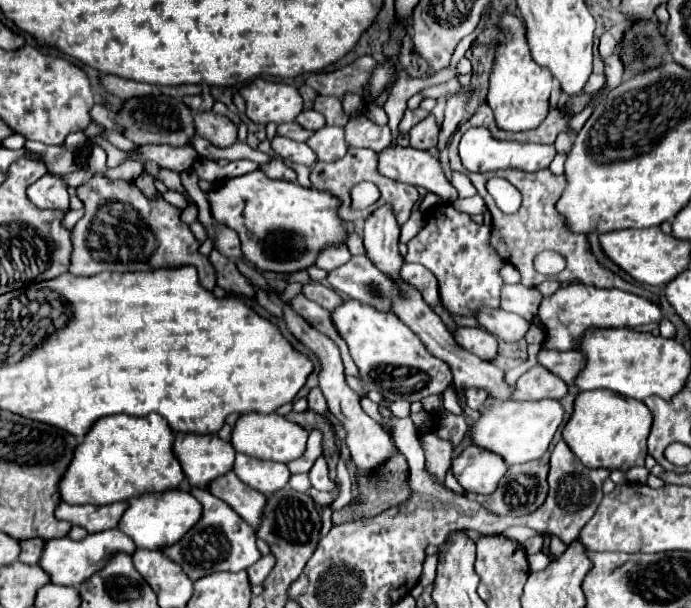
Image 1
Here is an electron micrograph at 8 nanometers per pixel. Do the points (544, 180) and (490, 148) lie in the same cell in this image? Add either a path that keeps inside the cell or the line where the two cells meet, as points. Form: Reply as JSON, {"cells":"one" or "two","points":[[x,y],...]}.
{"cells":"two","points":[[467,171],[484,173],[499,169],[518,169],[524,170],[524,172],[534,173],[539,172],[540,170],[549,169]]}

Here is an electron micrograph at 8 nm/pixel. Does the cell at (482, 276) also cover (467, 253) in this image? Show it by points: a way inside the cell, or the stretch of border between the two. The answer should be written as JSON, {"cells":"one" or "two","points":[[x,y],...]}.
{"cells":"one","points":[[475,270]]}

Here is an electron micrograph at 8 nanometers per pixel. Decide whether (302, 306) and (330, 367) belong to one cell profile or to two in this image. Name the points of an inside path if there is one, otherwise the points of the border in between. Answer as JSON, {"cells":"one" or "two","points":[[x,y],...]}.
{"cells":"two","points":[[287,303],[298,316],[301,316],[301,319],[304,319],[308,324],[312,325],[312,328],[321,332],[336,344],[343,360],[345,375]]}

